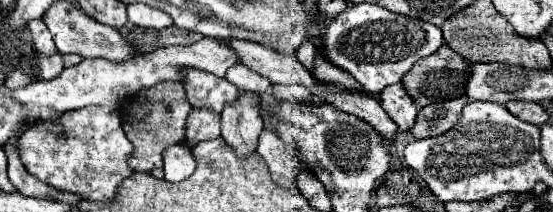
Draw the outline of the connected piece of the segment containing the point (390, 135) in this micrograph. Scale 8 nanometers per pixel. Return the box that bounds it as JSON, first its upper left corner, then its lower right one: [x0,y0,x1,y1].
[326,94,398,142]

